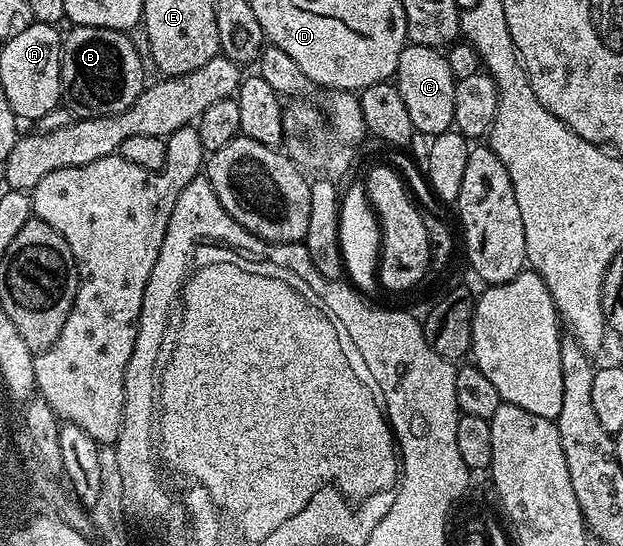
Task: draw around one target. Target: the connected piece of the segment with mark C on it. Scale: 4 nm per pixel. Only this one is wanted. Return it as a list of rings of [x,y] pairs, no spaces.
[[[414,44],[404,46],[393,81],[401,92],[401,100],[405,100],[409,120],[413,120],[413,128],[420,135],[444,134],[446,130],[454,127],[453,94],[457,79],[453,76],[453,72],[449,72],[447,55],[442,49]]]

